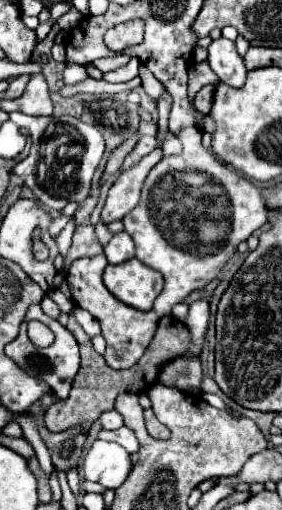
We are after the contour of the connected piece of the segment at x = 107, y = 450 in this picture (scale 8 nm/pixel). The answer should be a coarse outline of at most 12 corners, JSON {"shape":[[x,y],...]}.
{"shape":[[95,441],[83,477],[117,489],[131,457],[121,445]]}

